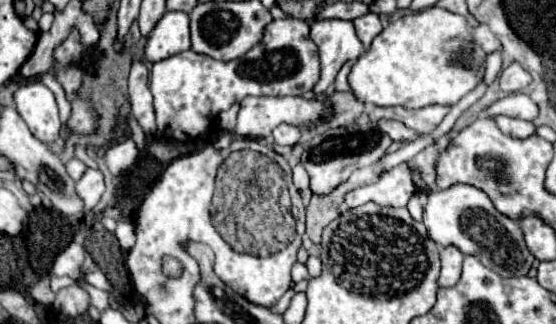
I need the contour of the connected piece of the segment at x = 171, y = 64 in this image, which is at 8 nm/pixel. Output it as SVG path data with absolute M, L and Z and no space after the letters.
M297 18L273 20L271 24L265 26L261 42L255 44L245 56L237 60L219 62L205 54L185 50L171 58L155 62L151 70L149 88L151 88L153 104L155 104L157 134L171 136L175 140L199 138L207 132L209 114L215 118L221 110L227 110L231 104L241 102L245 96L301 96L301 94L311 92L317 80L319 80L319 52L317 52L315 42L309 38L309 24Z

